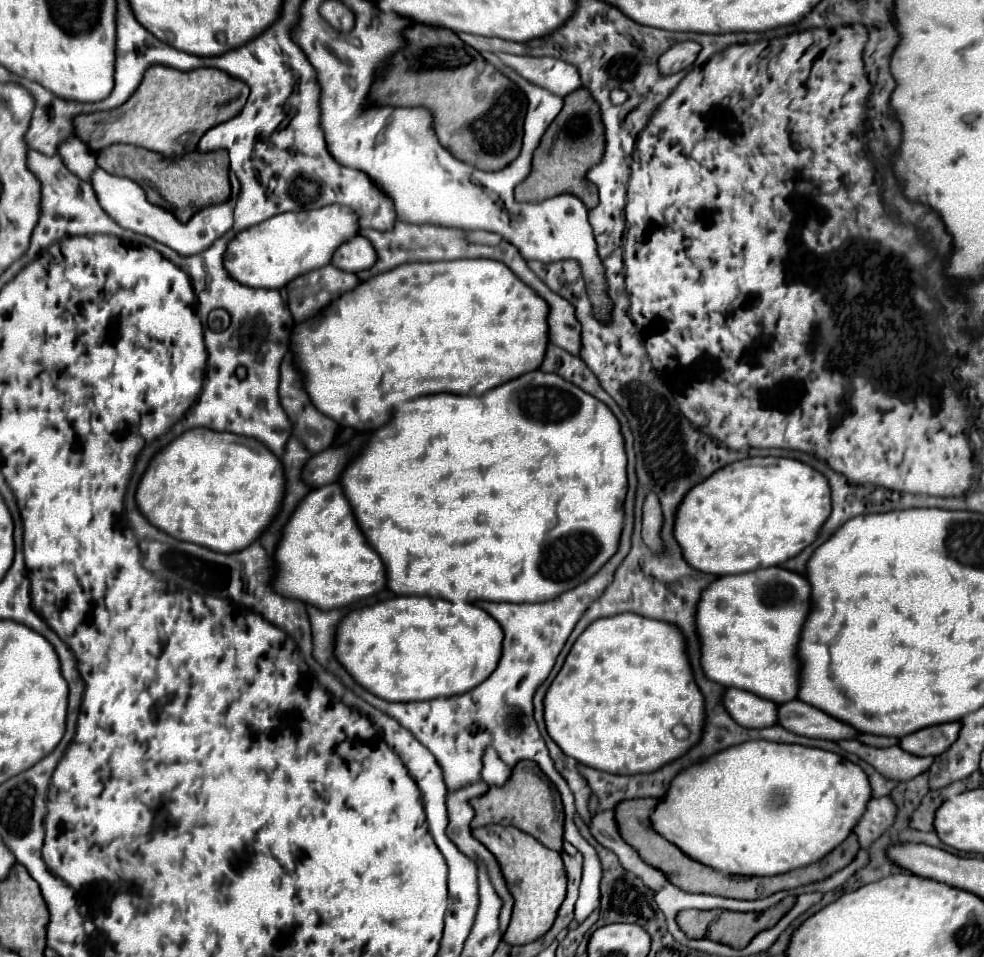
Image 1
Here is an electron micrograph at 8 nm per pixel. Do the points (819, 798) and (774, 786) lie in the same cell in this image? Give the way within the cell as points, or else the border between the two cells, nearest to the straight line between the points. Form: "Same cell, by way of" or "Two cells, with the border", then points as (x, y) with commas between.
Same cell, by way of (797, 777)

